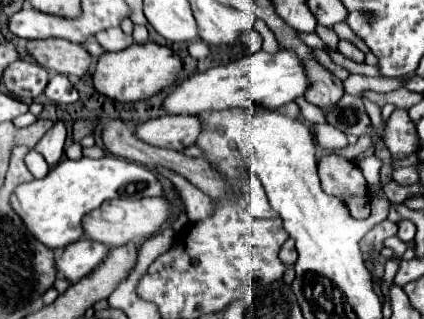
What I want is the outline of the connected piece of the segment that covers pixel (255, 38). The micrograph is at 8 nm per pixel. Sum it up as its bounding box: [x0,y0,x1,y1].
[243,31,263,53]

